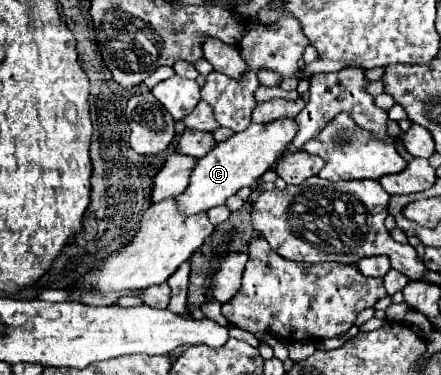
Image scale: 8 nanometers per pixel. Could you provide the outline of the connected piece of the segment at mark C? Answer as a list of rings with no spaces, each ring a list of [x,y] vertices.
[[[280,119],[270,125],[256,125],[252,123],[246,131],[234,133],[230,139],[216,143],[204,157],[196,161],[196,167],[190,173],[190,185],[184,193],[176,197],[176,205],[182,215],[198,215],[206,213],[212,207],[224,205],[224,201],[232,195],[236,195],[242,187],[252,187],[254,181],[266,173],[278,159],[280,151],[286,149],[286,145],[296,135],[296,125],[292,119]]]

